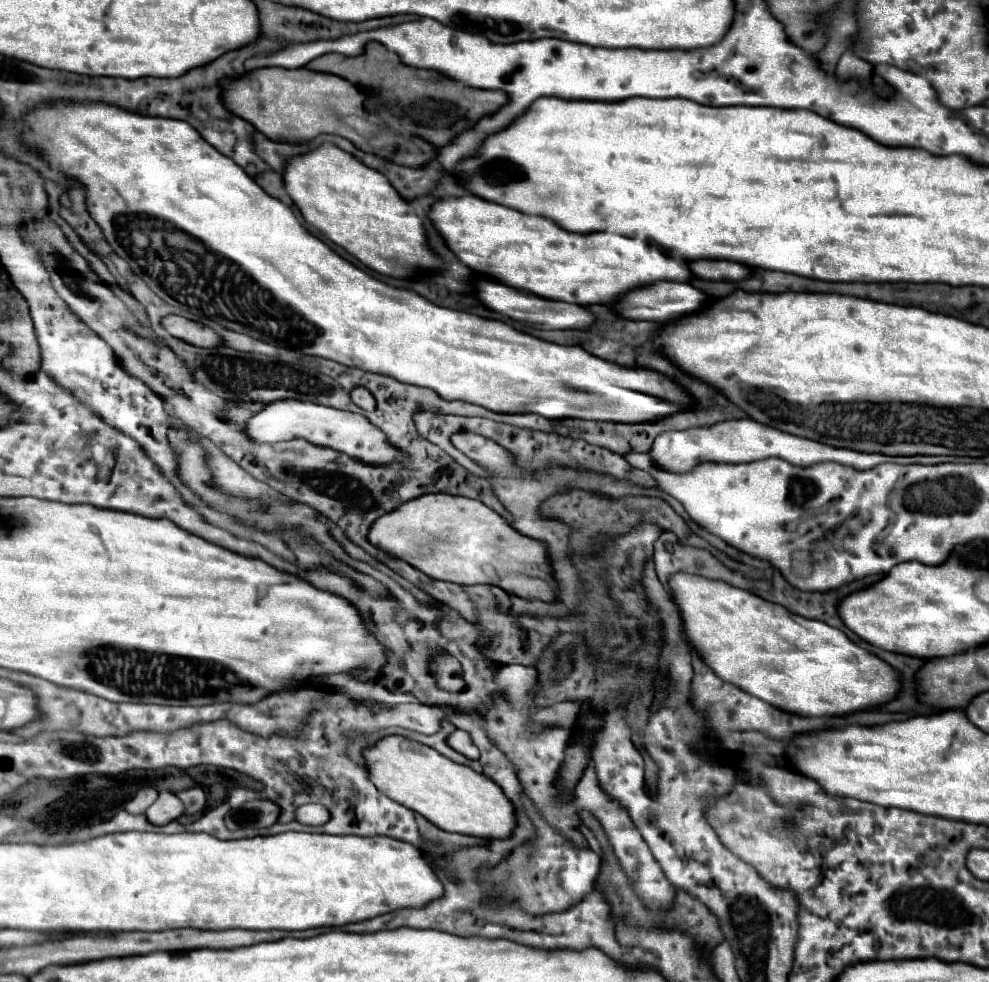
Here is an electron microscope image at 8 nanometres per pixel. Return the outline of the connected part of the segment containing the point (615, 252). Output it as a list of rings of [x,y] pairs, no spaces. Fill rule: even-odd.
[[[461,196],[461,198],[439,198],[429,210],[427,218],[433,222],[435,230],[445,240],[447,248],[463,262],[467,268],[483,274],[495,282],[507,284],[517,290],[531,292],[545,300],[561,300],[571,304],[603,304],[613,302],[627,290],[641,286],[645,282],[657,280],[673,280],[673,282],[689,282],[693,276],[687,268],[687,262],[681,258],[663,256],[657,248],[641,242],[637,238],[625,238],[611,232],[595,232],[595,234],[569,234],[549,222],[547,218],[527,216],[517,210],[509,210],[505,206],[497,206],[493,202],[481,200],[477,196]]]

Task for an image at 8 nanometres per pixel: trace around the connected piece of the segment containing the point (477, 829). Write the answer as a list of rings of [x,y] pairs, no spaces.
[[[385,736],[377,744],[365,748],[363,758],[369,778],[373,778],[373,784],[377,784],[381,794],[425,816],[441,830],[481,838],[507,838],[515,828],[513,806],[493,780],[451,762],[425,744],[403,736]]]

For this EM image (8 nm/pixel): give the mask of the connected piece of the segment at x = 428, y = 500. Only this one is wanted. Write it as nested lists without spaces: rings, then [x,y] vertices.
[[[449,494],[413,498],[377,518],[369,528],[369,542],[435,580],[463,586],[489,584],[521,598],[555,600],[555,580],[545,546],[515,532],[505,518],[479,500]]]

